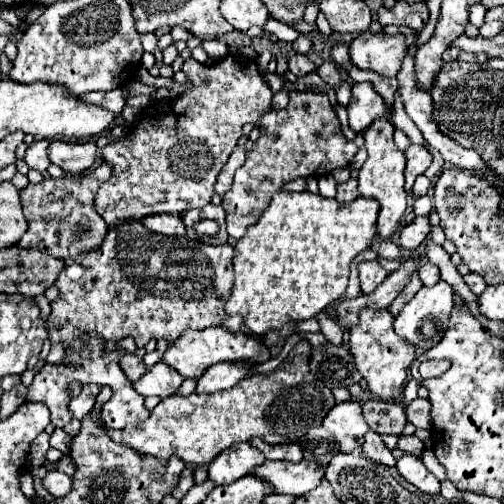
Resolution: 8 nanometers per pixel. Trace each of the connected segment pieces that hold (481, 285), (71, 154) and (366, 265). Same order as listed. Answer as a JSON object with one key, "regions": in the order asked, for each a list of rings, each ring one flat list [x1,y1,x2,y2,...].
{"regions":[[[467,273,463,279,465,279,465,283,469,285,469,289,473,291,473,295,477,295,477,297,479,297,479,295,485,291,485,287,487,287,485,281,483,281,483,277,477,275,477,273]],[[51,141,49,143,49,159,59,165,63,171,79,175,93,167,97,157,95,141,83,143,67,143,67,141]],[[363,261,357,265,359,279,361,279,361,293,371,293,383,279,387,277,387,271,379,265,379,261]]]}

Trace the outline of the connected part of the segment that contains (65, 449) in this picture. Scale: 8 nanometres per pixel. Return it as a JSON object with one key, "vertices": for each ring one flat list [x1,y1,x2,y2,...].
{"vertices":[[56,427,50,437,50,446,58,449,62,454,66,455,70,452,69,437,62,428]]}

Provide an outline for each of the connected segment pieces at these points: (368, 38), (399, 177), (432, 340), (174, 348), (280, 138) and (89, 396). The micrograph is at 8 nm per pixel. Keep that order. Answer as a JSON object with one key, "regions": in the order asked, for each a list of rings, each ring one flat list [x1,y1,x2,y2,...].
{"regions":[[[373,31,361,33,349,45,349,57,355,67,373,69,385,77,397,75,405,51,407,45,403,35,377,35]],[[381,117,381,119,375,119,375,123,369,125,367,131,363,131,365,135,365,149,369,153,363,169,359,171,359,193,363,197,371,197,371,199,377,199,381,203,381,211,379,211,379,221,377,221,377,239,373,241,373,249,379,247,379,243,383,239,389,239,393,237,393,233,399,229,399,223,401,223,401,217,407,209,407,193,403,189,403,183,405,183,405,177,403,177,403,171,405,171,405,153,399,151,393,143,393,123,391,119,387,117]],[[439,281,433,287,421,287,417,295,401,309,401,315,395,319,395,333,411,341,415,347,427,351,443,339,443,333,449,323,449,313,453,309,453,289,445,281]],[[209,327,209,329,201,329,201,331,183,331,179,335,179,339,175,339,173,343,169,343,163,361,173,367,177,373,181,373,183,377,195,377,199,379,211,365,221,363,221,361,241,361,241,359,249,359,255,363,265,363,269,359,269,349,255,337,237,331,231,333,227,329,221,327]],[[291,91,285,109,271,111,261,117,259,131,261,135,255,141,255,147,247,151,247,161,235,173,235,181,223,195,221,203,227,213,227,233,233,239,241,239,247,229,257,223,273,193,287,181,313,175,321,177,329,175,333,169,349,167,351,159,359,151,355,143,341,133,341,125,329,97,317,91]],[[85,385,85,387,81,389,81,393,71,399,69,409,73,411,75,419,83,419,83,417,87,417,87,415,91,413,99,391,101,391,101,387,97,387,97,385]]]}

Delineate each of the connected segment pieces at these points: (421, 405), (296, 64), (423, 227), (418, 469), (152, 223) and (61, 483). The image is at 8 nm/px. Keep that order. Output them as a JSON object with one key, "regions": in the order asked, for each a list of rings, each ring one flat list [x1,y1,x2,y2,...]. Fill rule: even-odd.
{"regions":[[[413,399,407,405,407,419,409,423,413,423,417,429,431,429,433,421,431,421,431,411,429,411,429,401,427,399]],[[295,53,289,57,290,71,303,77,316,69,316,65,305,55]],[[415,217,413,223,405,225,399,233,399,245,405,251,415,251,421,247,421,243,425,241,425,237,429,235,431,225,429,225,429,217]],[[403,455,401,459,397,459,397,471,401,473,401,477,415,485,419,491,423,493,429,493,429,495,435,495,439,493,439,481,433,473,427,471,427,467,423,465,423,461,415,455]],[[157,213,157,215,147,215,141,221,143,221,143,225,149,231,155,231,155,233,163,233,163,235,185,235,185,223,177,215]],[[49,471,43,479,41,479,43,487,53,495,53,497,65,497,71,491,71,477,67,477,61,471]]]}

